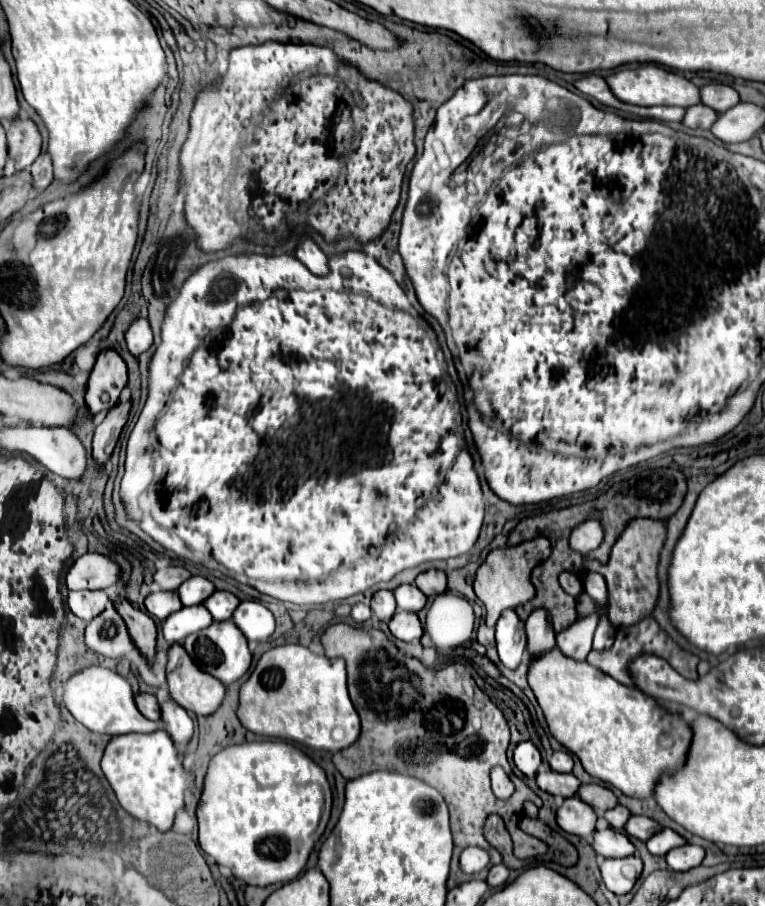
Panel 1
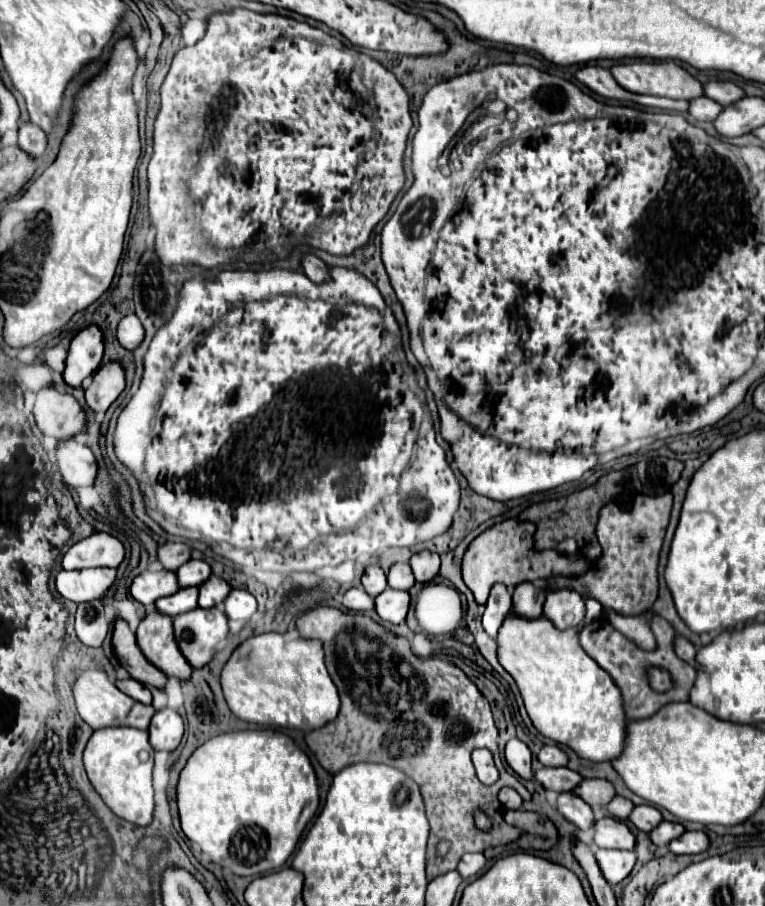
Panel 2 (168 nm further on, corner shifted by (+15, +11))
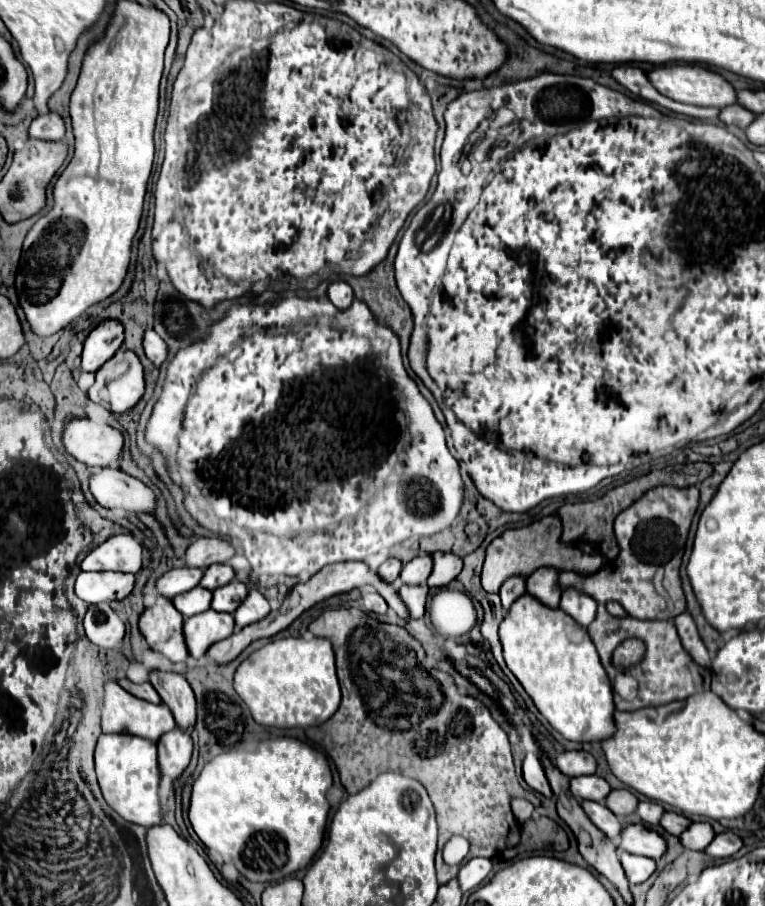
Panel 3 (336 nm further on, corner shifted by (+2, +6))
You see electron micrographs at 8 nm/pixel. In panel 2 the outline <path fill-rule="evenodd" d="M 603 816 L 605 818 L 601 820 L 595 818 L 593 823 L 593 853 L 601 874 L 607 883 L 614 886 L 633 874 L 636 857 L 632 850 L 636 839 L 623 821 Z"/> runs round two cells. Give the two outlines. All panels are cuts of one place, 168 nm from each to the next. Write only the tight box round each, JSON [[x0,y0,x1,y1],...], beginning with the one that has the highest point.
[[591,815,635,850],[593,848,636,885]]

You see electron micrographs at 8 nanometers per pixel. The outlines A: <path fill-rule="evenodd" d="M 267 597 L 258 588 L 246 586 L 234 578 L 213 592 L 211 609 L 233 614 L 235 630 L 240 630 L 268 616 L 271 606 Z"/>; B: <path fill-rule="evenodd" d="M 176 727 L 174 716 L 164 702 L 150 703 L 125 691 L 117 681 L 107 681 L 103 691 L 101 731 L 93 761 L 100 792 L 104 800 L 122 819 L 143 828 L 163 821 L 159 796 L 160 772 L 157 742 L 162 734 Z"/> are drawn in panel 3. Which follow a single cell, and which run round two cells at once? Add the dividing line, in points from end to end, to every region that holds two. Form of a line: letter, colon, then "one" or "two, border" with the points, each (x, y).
A: two, border (250, 587), (243, 601), (233, 614)
B: two, border (102, 734), (128, 732), (148, 738), (156, 743)

